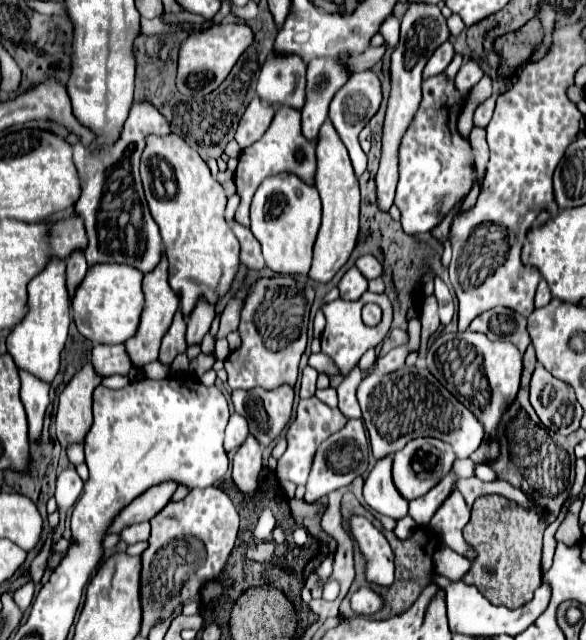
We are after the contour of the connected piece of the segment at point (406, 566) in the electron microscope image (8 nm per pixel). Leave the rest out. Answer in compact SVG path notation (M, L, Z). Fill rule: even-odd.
M382 529L382 533L386 535L392 551L396 553L396 581L394 581L394 585L392 585L390 589L382 589L382 597L384 597L384 601L386 601L386 607L380 609L380 611L374 615L376 619L388 619L388 617L400 615L400 613L404 613L406 609L410 609L412 603L416 601L416 597L420 595L420 591L430 583L430 575L432 575L430 555L428 555L426 549L420 547L420 543L418 543L418 539L424 537L422 533L416 535L416 537L410 537L410 539L406 539L406 541L400 541L392 531L386 533L386 531Z

